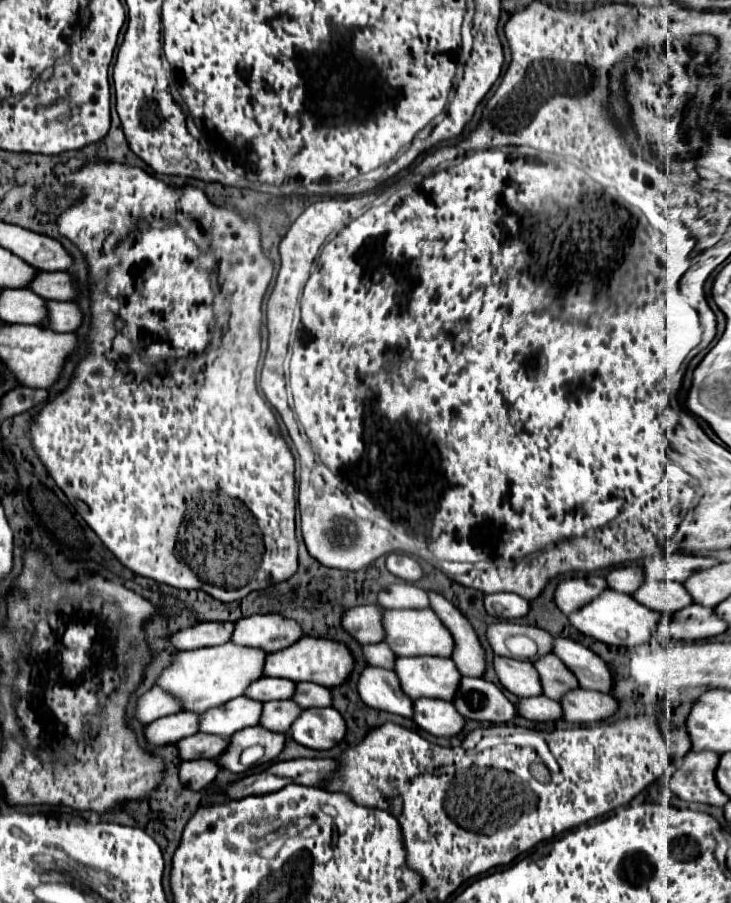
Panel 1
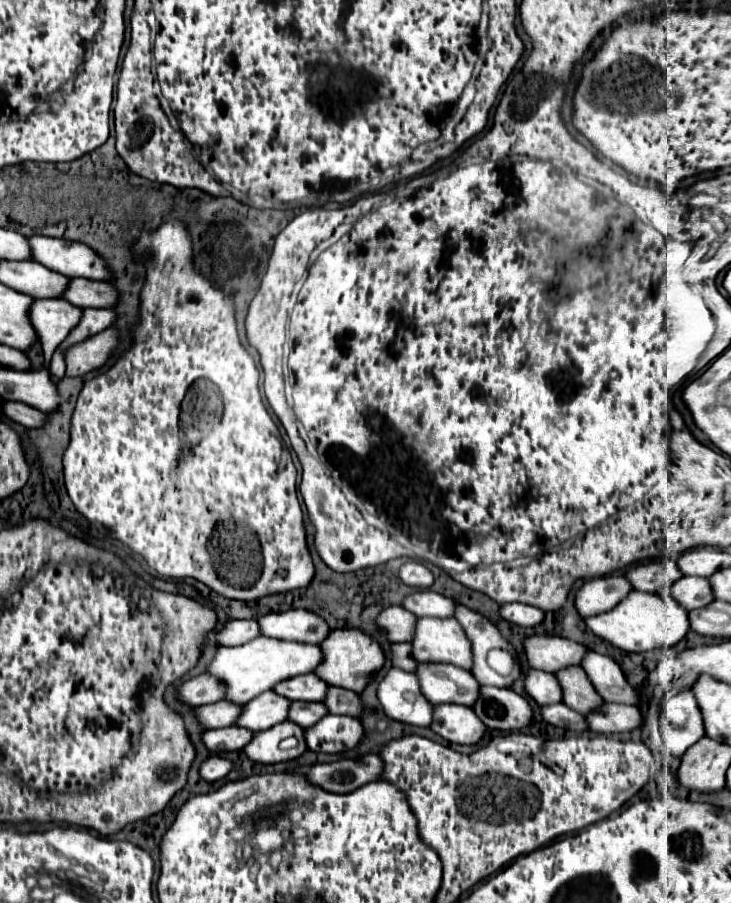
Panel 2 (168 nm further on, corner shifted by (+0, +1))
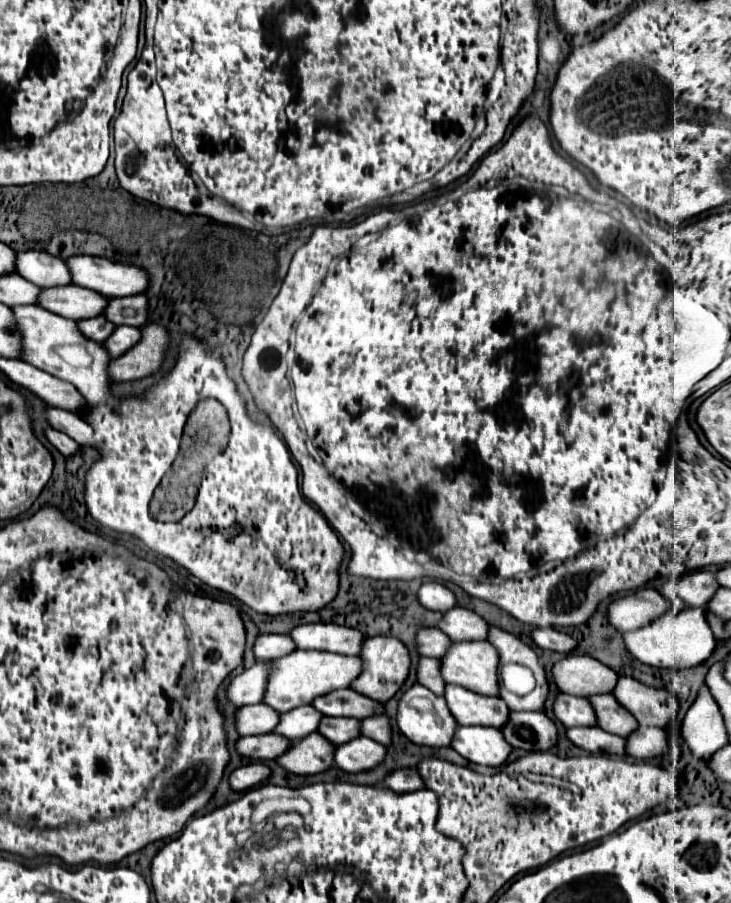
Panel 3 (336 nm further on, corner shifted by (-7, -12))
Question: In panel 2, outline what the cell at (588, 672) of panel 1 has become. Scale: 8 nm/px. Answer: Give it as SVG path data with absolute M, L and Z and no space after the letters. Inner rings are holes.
M587 650L585 658L581 660L581 668L605 702L639 704L637 692L627 684L619 664L611 656Z

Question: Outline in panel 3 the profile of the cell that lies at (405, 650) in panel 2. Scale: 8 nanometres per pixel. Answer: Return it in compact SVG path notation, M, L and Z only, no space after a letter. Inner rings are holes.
M422 657L420 665L418 665L418 683L428 687L430 691L434 691L436 695L444 695L444 679L440 675L440 659L430 659L430 657Z

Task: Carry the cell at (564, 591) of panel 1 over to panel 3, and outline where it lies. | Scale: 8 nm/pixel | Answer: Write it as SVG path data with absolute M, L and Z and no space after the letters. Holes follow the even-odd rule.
M638 589L636 593L630 593L626 597L616 599L608 605L608 621L618 631L632 631L636 627L646 627L656 619L656 615L664 615L664 611L682 611L688 607L684 601L672 603L670 599L664 599L656 589Z

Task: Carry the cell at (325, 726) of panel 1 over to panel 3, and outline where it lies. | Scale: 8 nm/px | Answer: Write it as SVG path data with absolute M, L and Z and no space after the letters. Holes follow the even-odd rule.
M364 735L336 747L336 765L348 773L370 771L376 765L380 765L384 757L386 757L386 747Z

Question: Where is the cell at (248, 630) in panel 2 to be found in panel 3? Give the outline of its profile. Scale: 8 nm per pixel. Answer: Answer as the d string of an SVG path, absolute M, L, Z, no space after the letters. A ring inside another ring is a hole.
M260 635L254 643L254 653L256 659L268 661L268 659L278 659L296 649L296 643L292 643L290 635Z

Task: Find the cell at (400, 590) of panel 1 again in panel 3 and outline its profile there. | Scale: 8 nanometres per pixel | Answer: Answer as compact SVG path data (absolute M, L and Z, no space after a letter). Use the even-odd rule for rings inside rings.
M454 607L444 615L438 629L442 629L452 641L486 641L488 623L474 611L464 607Z

